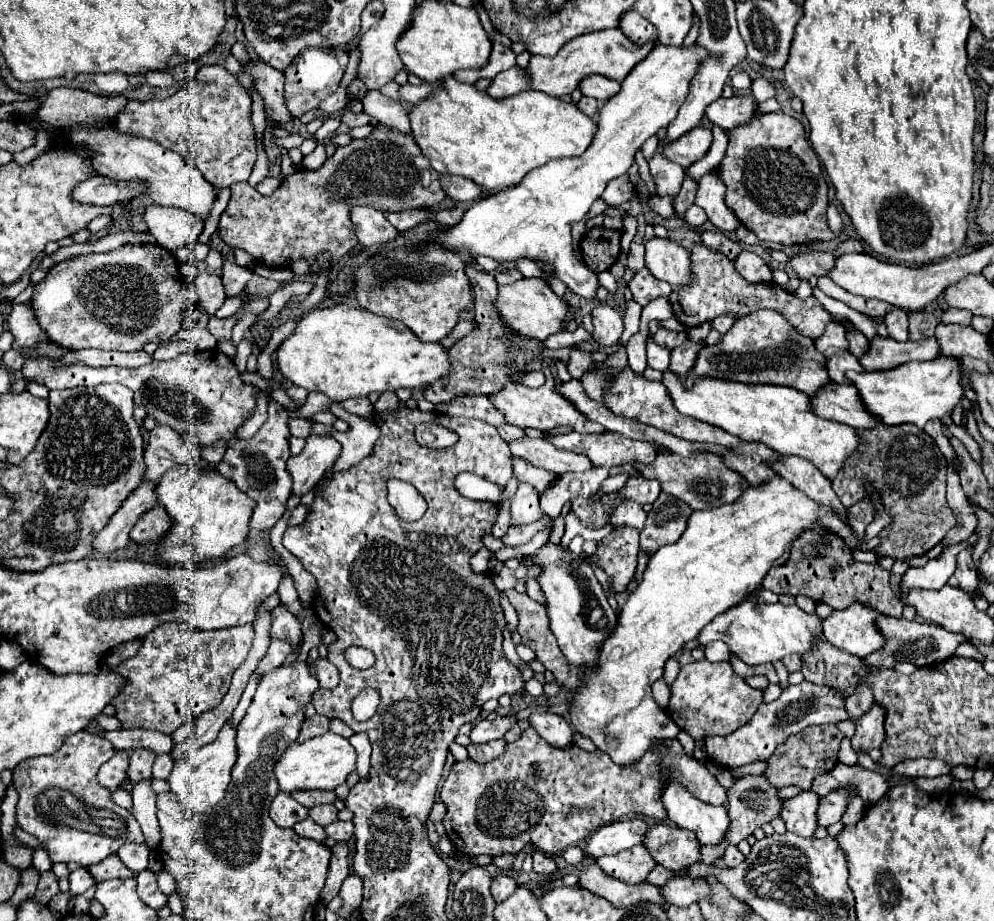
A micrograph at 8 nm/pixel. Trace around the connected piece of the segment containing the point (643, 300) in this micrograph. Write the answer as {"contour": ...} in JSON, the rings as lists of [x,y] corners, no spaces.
{"contour":[[[641,269],[635,273],[635,277],[629,281],[629,289],[633,293],[633,299],[639,305],[647,305],[649,301],[657,299],[657,297],[669,297],[671,295],[671,285],[665,281],[655,279],[649,271]]]}

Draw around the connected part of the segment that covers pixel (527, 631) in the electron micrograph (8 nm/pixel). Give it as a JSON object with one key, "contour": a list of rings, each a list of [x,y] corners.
{"contour":[[[515,589],[505,591],[505,595],[509,597],[511,605],[517,611],[519,617],[517,631],[523,643],[535,651],[537,659],[555,675],[557,683],[563,683],[569,677],[571,667],[565,655],[561,653],[553,633],[549,631],[549,619],[545,615],[545,607],[533,601],[531,597],[517,593]]]}

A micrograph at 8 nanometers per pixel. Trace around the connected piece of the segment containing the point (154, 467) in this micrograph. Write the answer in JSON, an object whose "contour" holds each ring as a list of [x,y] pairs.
{"contour":[[[155,427],[149,435],[149,445],[145,449],[145,475],[143,481],[157,483],[161,475],[171,469],[173,465],[197,465],[201,469],[205,461],[201,459],[199,445],[195,443],[185,443],[173,429],[169,427]]]}

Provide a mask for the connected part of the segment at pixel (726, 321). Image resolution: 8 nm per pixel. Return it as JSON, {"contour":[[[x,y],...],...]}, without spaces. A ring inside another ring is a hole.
{"contour":[[[723,313],[723,315],[719,315],[719,317],[713,319],[713,325],[715,325],[715,329],[717,329],[719,333],[727,333],[729,327],[733,327],[735,321],[737,321],[735,315],[731,315],[731,313]]]}

